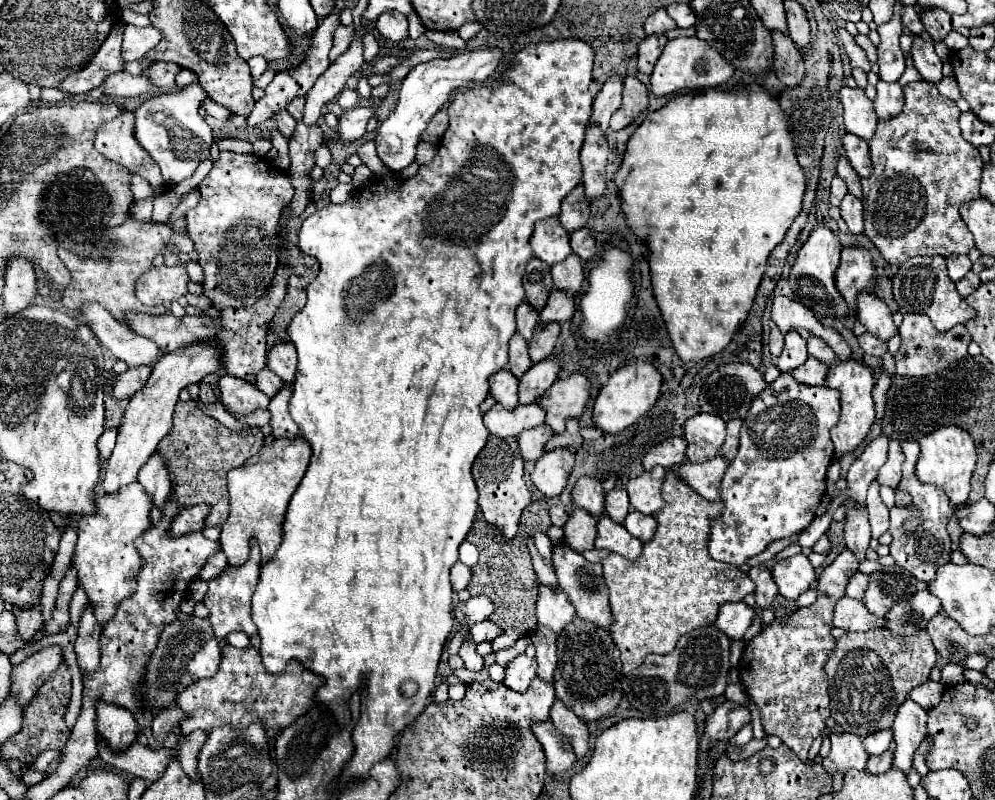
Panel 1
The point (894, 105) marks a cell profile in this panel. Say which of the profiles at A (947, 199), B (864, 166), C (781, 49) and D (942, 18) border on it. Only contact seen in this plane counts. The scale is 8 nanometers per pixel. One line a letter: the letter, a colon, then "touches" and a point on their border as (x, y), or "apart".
A: touches (901, 108)
B: apart
C: apart
D: apart

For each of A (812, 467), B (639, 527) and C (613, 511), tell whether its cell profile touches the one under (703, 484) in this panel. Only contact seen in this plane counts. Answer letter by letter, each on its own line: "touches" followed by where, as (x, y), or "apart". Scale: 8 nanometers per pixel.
A: touches (719, 480)
B: apart
C: apart

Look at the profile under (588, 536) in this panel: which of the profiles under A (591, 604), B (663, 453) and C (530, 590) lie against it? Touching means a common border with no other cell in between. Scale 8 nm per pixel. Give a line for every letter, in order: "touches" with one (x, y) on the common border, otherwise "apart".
A: touches (570, 546)
B: apart
C: apart

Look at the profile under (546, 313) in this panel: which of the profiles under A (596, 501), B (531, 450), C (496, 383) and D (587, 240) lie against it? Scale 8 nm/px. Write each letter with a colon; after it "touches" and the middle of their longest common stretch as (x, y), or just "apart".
A: apart
B: apart
C: apart
D: apart

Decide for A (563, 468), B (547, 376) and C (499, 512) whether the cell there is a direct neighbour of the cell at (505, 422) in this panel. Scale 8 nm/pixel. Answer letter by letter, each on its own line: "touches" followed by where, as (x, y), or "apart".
A: apart
B: touches (527, 402)
C: touches (502, 437)

